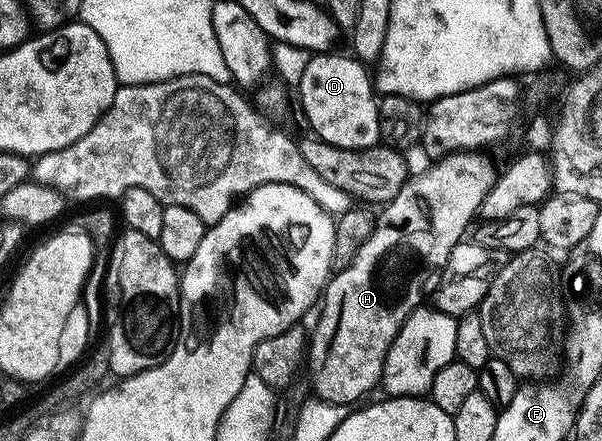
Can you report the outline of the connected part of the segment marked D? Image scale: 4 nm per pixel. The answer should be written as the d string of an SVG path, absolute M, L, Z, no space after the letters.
M312 53L297 85L303 114L311 125L310 133L342 150L367 150L380 145L379 103L368 67L350 53L319 53Z

